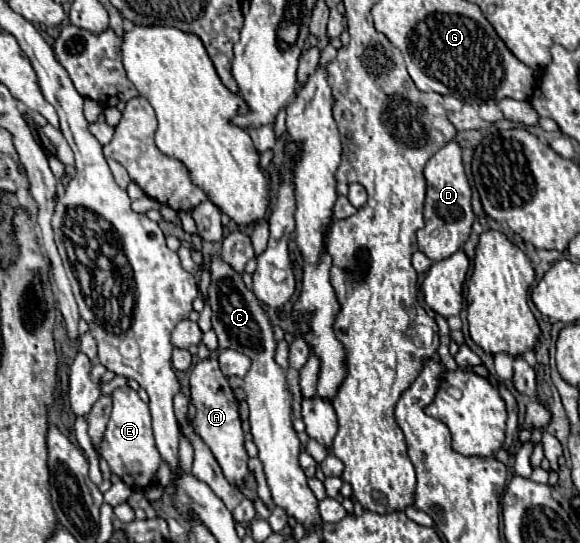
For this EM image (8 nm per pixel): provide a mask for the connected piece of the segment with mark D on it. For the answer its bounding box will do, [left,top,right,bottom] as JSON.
[416,142,474,262]

